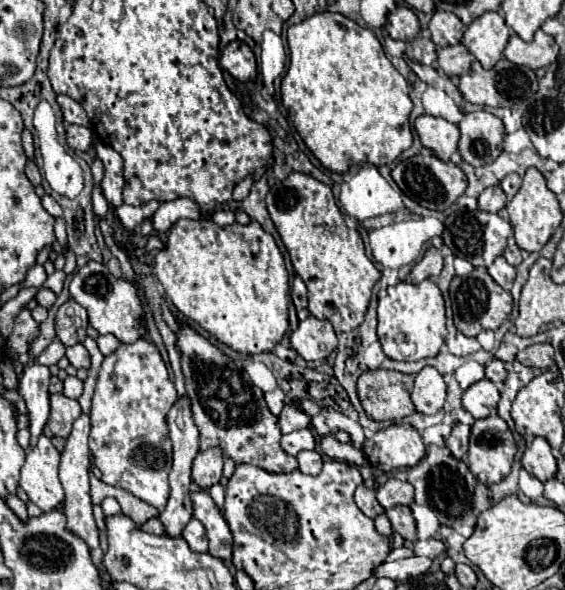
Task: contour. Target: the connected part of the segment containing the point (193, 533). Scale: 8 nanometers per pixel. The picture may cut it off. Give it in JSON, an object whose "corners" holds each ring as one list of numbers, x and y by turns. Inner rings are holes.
{"corners":[[192,518,186,524,182,536,184,536,184,540,190,544,190,548,194,552,208,552,208,538,206,538,206,530,204,530,204,526,202,526,200,520]]}

